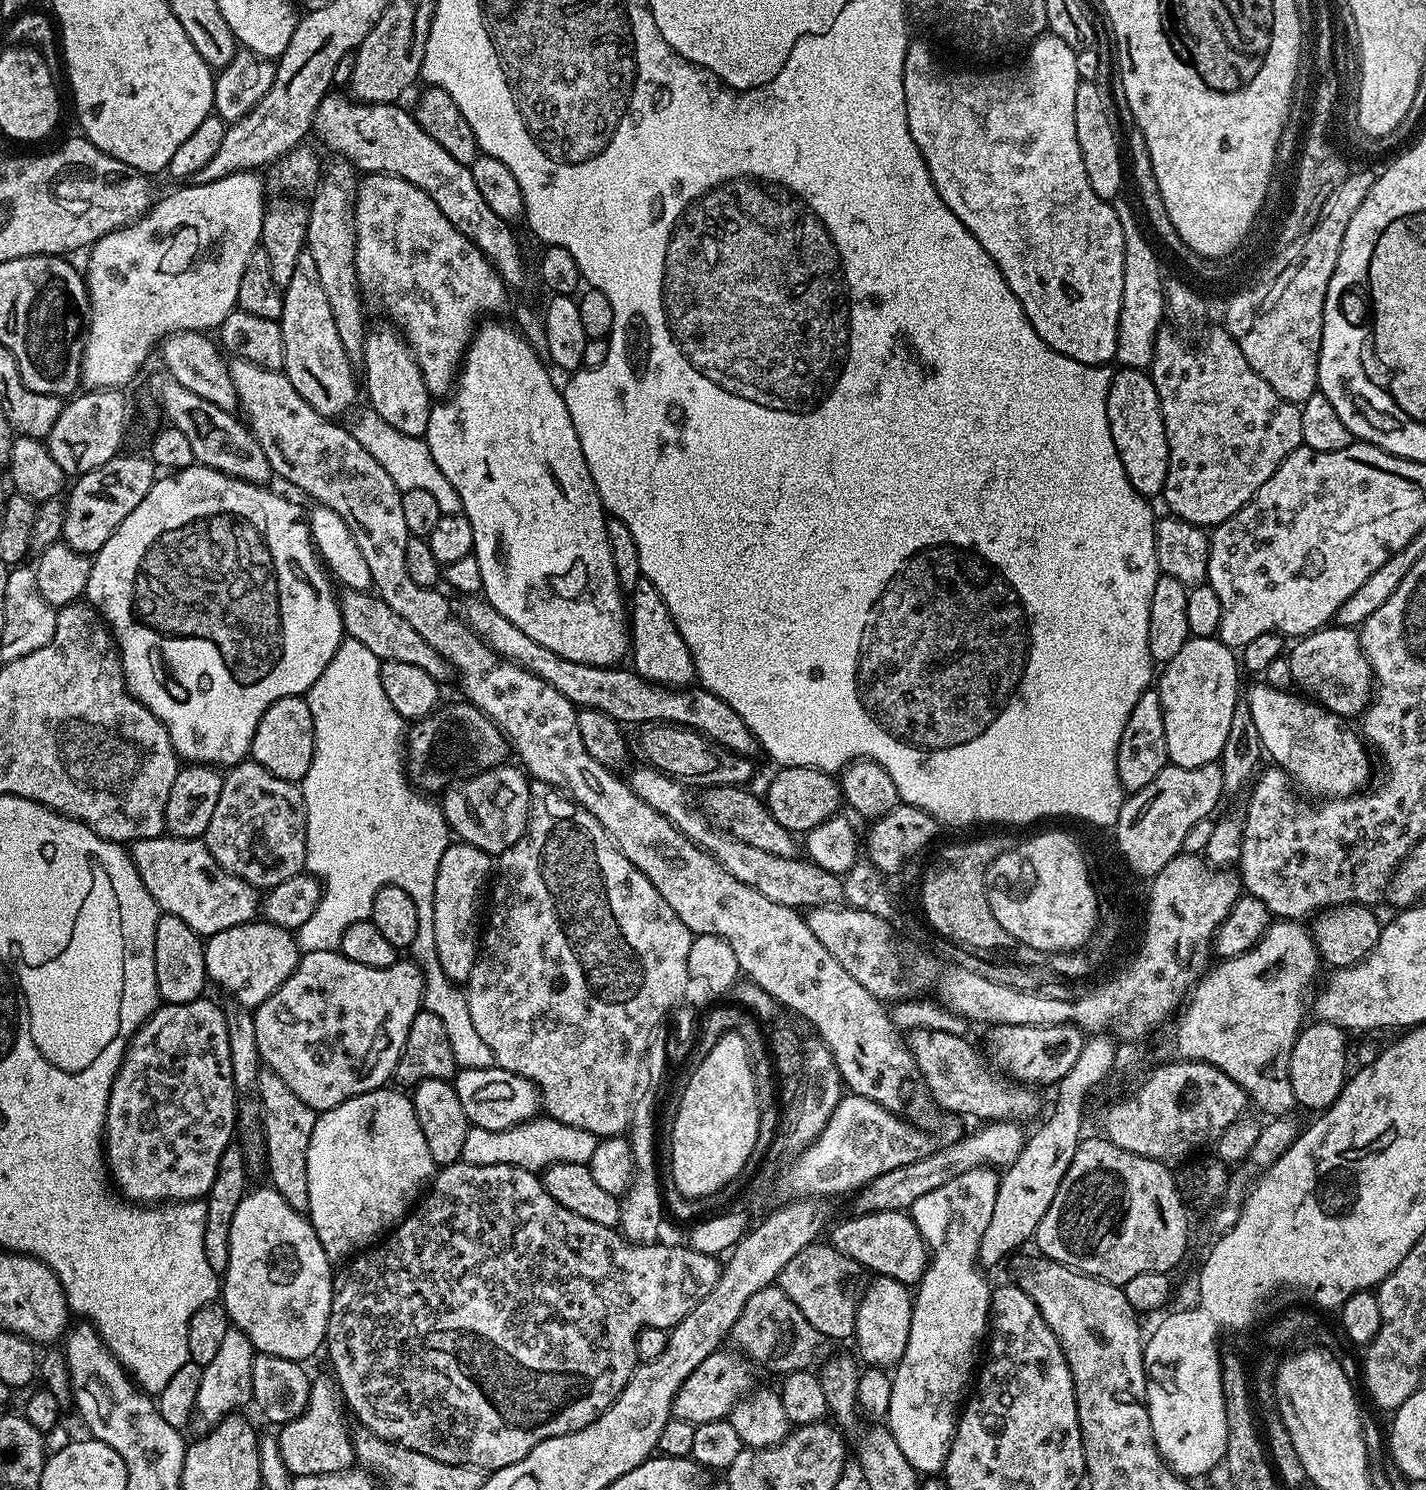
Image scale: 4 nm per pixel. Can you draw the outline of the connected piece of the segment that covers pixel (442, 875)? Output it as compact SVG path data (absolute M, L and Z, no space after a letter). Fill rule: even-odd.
M463 842L449 843L446 854L442 854L442 862L438 862L438 878L434 886L434 938L441 968L453 982L467 981L476 961L482 943L480 895L483 892L485 895L486 885L493 872L493 857L478 850L478 846Z

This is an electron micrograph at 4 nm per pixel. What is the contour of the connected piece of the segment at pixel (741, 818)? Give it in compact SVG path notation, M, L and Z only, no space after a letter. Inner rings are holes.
M722 786L721 788L706 788L699 794L699 811L707 816L714 828L719 828L728 836L738 838L738 842L746 842L750 846L758 846L758 850L766 850L766 854L778 854L778 858L797 859L802 848L797 837L786 826L782 826L770 814L767 803L760 800L752 792L747 792L747 787Z

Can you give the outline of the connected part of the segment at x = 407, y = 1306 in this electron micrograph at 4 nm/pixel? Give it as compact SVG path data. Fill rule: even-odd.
M463 1162L443 1165L437 1171L422 1202L417 1203L413 1207L403 1223L383 1242L377 1243L375 1246L359 1253L355 1258L349 1259L343 1265L345 1268L341 1272L339 1269L335 1273L332 1282L332 1305L330 1306L330 1318L328 1319L326 1352L328 1348L328 1356L332 1359L333 1370L331 1369L331 1371L334 1373L338 1391L343 1403L346 1405L347 1411L351 1415L353 1412L360 1419L359 1423L363 1427L368 1428L378 1438L389 1440L391 1444L401 1444L404 1448L414 1450L418 1454L426 1454L426 1458L434 1458L438 1462L468 1464L472 1468L482 1468L485 1470L495 1470L510 1466L514 1462L526 1458L526 1454L530 1454L530 1450L534 1450L534 1446L538 1446L538 1442L542 1442L546 1438L554 1438L562 1434L577 1432L586 1426L590 1426L590 1422L594 1422L599 1418L620 1397L620 1392L626 1386L626 1382L632 1377L633 1372L636 1371L638 1367L636 1335L643 1328L671 1330L678 1322L682 1322L682 1318L686 1318L686 1314L690 1314L690 1310L694 1310L694 1306L698 1306L698 1302L702 1302L702 1298L706 1298L706 1294L710 1294L710 1290L714 1290L714 1286L718 1286L722 1264L717 1257L695 1252L691 1246L685 1246L683 1243L681 1243L682 1245L664 1243L633 1244L631 1240L625 1240L616 1228L598 1226L598 1222L590 1222L590 1218L578 1218L578 1214L566 1210L561 1204L554 1202L554 1198L550 1198L550 1194L544 1188L543 1179L537 1173L528 1172L524 1168L515 1168L514 1166L506 1166L505 1164L499 1164L498 1166L474 1166L473 1164Z

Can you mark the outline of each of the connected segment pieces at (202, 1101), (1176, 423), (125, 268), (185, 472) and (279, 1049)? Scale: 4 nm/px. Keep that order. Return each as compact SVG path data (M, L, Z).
M208 999L191 1000L185 1004L161 1003L149 1020L144 1021L132 1035L128 1042L128 1049L124 1051L124 1061L120 1064L120 1072L114 1078L114 1086L110 1090L108 1109L104 1119L104 1155L115 1191L125 1201L137 1206L155 1206L161 1202L183 1202L207 1197L209 1190L214 1186L214 1178L218 1174L218 1162L229 1144L233 1143L232 1131L237 1131L238 1128L238 1097L234 1086L234 1069L230 1066L230 1034L226 1034L223 1007Z
M1217 326L1201 348L1187 348L1179 338L1171 327L1162 327L1156 336L1150 365L1168 443L1168 469L1162 501L1168 507L1165 509L1179 520L1211 530L1250 503L1262 482L1269 480L1274 470L1286 462L1288 455L1303 445L1302 418L1297 405L1282 399L1252 369L1238 342L1234 342L1223 327Z
M253 170L251 172L235 172L226 178L218 178L214 182L189 183L180 186L177 192L164 196L155 201L146 215L128 224L124 228L114 230L106 234L92 245L88 256L88 272L83 273L84 283L88 286L88 314L86 317L86 335L84 338L84 357L80 367L80 379L83 387L88 390L99 390L102 388L123 389L123 384L128 384L140 372L140 367L148 360L148 355L157 351L158 345L164 337L175 332L202 332L211 333L219 329L224 319L238 308L238 286L242 286L242 274L246 274L246 266L250 258L260 248L260 235L262 234L262 218L266 207L264 200L264 184L260 181L261 173Z
M193 466L184 468L180 472L161 475L156 483L150 486L146 498L142 498L142 502L138 502L138 506L134 506L134 510L130 510L130 515L122 521L122 526L118 526L118 530L114 530L114 534L110 534L106 546L102 546L102 550L98 550L92 556L90 582L88 583L88 591L86 593L87 603L91 604L104 617L105 624L112 629L112 636L116 639L116 646L120 654L124 681L128 687L128 693L138 702L142 702L142 706L149 708L164 723L166 730L170 734L170 742L174 746L176 755L184 762L210 764L213 766L231 766L240 763L252 751L254 730L258 730L258 722L262 722L262 714L266 714L266 710L270 710L270 706L274 706L274 702L278 702L278 698L304 696L308 688L314 686L314 682L320 677L322 670L326 670L330 658L334 658L338 646L346 638L342 614L340 613L338 592L337 589L332 589L333 581L330 579L329 573L326 571L317 553L316 546L312 542L312 533L308 531L307 519L302 515L302 512L300 516L299 510L286 497L279 496L278 493L271 492L270 489L271 487L262 484L251 484L245 480L239 480L236 476L227 476L224 472L203 466Z
M338 950L305 952L290 978L254 1010L254 1034L258 1034L263 1067L278 1074L318 1114L358 1094L383 1088L393 1079L410 1022L422 1010L423 992L423 974L411 959L400 958L389 968L375 968L350 962Z

